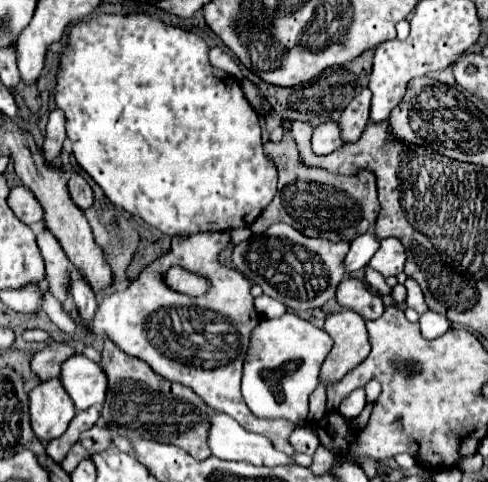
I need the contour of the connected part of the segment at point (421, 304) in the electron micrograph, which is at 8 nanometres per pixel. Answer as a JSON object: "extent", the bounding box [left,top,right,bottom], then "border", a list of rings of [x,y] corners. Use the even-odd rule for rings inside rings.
{"extent":[406,283,428,314],"border":[[[415,283],[415,289],[407,289],[407,297],[406,297],[406,304],[412,310],[416,310],[418,314],[424,314],[426,310],[428,310],[428,306],[426,306],[426,302],[424,300],[424,296],[422,293],[422,290],[418,284],[418,291],[410,291],[410,290],[416,290],[417,283]]]}

